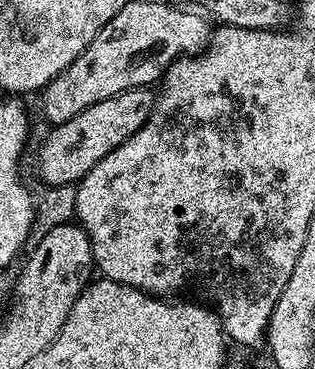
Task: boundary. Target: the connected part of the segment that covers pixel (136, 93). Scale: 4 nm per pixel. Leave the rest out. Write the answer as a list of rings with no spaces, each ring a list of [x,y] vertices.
[[[134,87],[125,93],[117,93],[105,101],[97,101],[97,105],[89,105],[77,117],[69,117],[69,121],[56,123],[50,128],[47,140],[39,151],[39,175],[46,186],[65,186],[78,184],[79,180],[101,161],[101,157],[109,157],[113,149],[117,149],[151,116],[151,107],[155,103],[155,95],[146,87]]]

